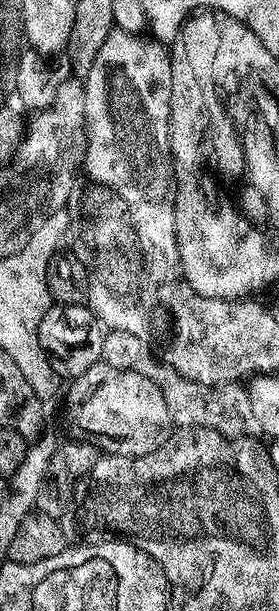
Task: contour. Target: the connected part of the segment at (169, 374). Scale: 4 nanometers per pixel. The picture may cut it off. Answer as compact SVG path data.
M113 329L103 334L103 356L101 361L113 367L140 372L141 375L153 379L165 397L172 422L179 427L205 427L217 431L226 437L253 437L261 434L261 423L257 423L257 415L253 415L253 403L249 403L249 392L239 383L230 385L206 385L193 379L185 379L153 352L146 341L137 339L137 335L129 335L129 331Z

